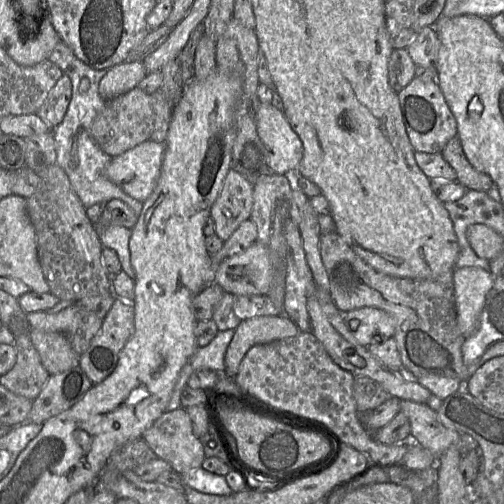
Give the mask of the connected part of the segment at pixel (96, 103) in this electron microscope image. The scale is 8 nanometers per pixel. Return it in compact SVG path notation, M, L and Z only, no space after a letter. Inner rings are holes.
M75 59L70 68L64 71L67 74L72 83L72 97L62 122L52 129L55 140L56 148L56 164L60 166L67 174L70 184L80 199L85 208L88 208L99 202L109 202L112 199L120 199L125 202L135 213L137 218L139 217L143 203L127 195L119 186L111 182L105 176L105 169L112 157L104 153L97 143L95 142L91 127L96 116L101 112L105 106L105 101L99 94L98 87L101 79L107 73L108 69L96 70L83 63L82 61Z

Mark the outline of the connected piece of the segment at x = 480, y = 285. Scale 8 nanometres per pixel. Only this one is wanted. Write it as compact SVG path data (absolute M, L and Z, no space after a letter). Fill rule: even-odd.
M456 267L452 278L457 326L460 333L468 338L478 328L494 277L490 271L479 267Z

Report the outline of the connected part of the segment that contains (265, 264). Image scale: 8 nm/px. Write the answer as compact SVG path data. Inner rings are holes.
M256 241L243 253L221 262L215 272L215 283L232 295L266 295L272 276L269 251Z

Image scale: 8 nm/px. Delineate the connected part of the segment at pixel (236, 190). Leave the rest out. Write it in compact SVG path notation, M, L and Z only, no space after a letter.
M230 169L209 216L215 223L215 235L226 241L239 225L250 219L253 185L239 172Z

